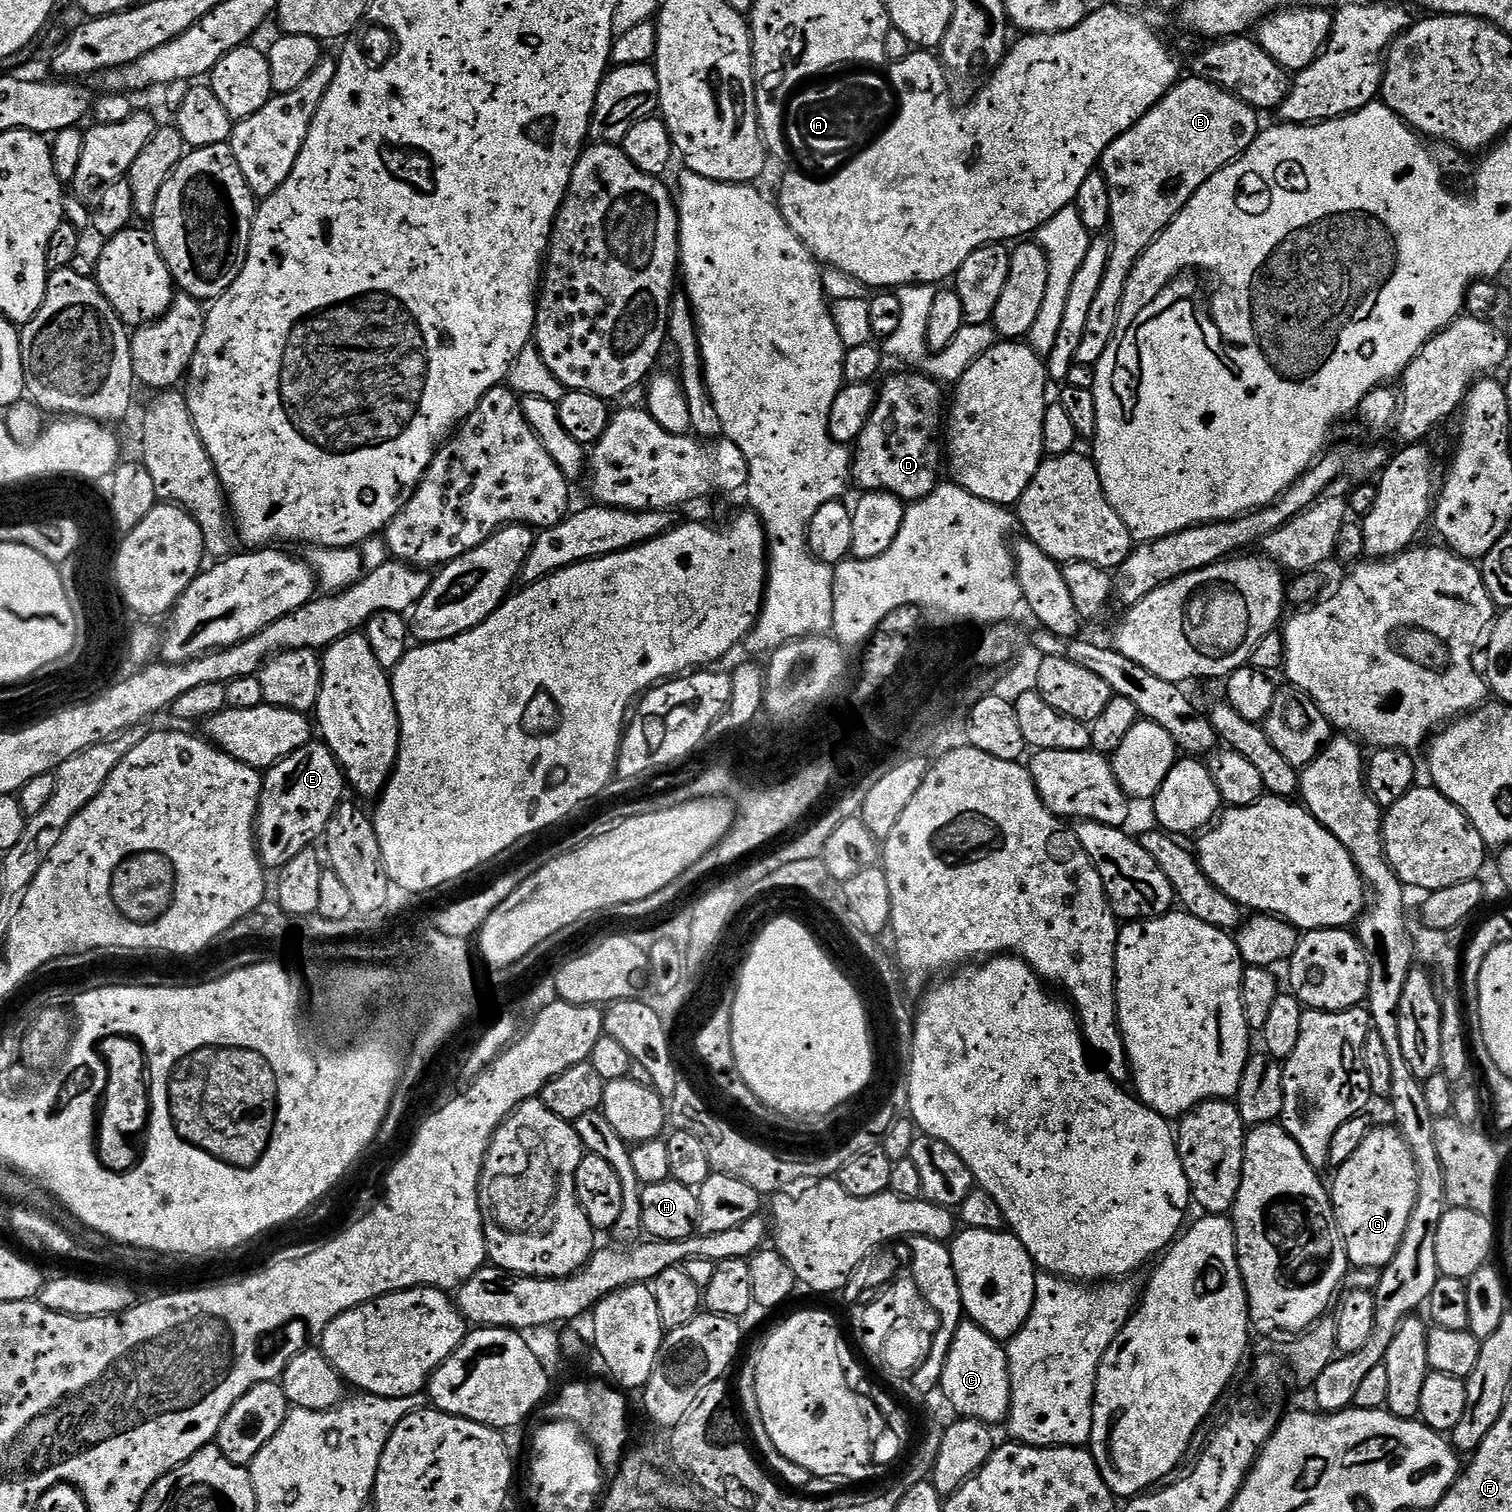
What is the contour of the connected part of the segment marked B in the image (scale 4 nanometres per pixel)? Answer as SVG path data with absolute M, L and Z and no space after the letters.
M1192 74L1181 79L1163 96L1155 106L1138 121L1133 128L1126 130L1107 148L1101 156L1098 171L1106 178L1110 186L1110 262L1106 262L1106 274L1092 308L1088 312L1082 342L1078 346L1076 363L1095 366L1106 354L1114 330L1118 330L1118 314L1122 298L1126 294L1126 282L1136 265L1136 259L1158 239L1168 223L1190 202L1190 198L1206 181L1218 174L1228 164L1234 163L1242 153L1256 140L1262 131L1262 123L1257 109L1242 102L1233 92L1220 88L1208 80L1202 80Z

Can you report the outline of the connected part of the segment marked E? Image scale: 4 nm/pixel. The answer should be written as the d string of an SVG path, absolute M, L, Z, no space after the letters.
M309 742L263 773L260 805L256 811L256 850L265 869L284 868L294 858L298 858L302 850L313 847L323 837L334 810L345 799L344 788L346 792L344 771L340 769L334 754L323 742Z

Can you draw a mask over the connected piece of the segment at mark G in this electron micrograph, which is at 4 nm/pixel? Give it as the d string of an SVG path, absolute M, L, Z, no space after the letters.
M1373 1127L1358 1150L1341 1168L1335 1169L1332 1184L1330 1180L1330 1195L1332 1209L1344 1239L1344 1249L1348 1255L1349 1265L1356 1268L1376 1268L1382 1270L1394 1258L1402 1238L1406 1234L1406 1226L1412 1217L1414 1202L1418 1194L1416 1181L1416 1160L1412 1157L1410 1146L1401 1138L1395 1127Z

